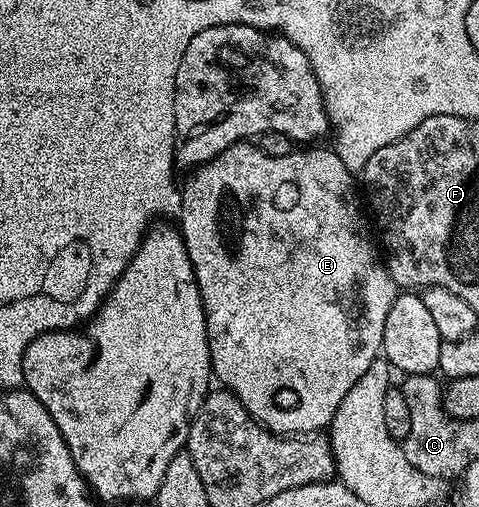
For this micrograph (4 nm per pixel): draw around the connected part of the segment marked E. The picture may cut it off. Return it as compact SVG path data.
M244 140L244 141L236 141L236 143L235 143L235 144L233 144L233 145L232 145L232 146L231 146L231 147L227 147L227 148L226 148L226 149L225 149L225 150L224 150L224 151L223 151L223 152L221 152L221 153L220 153L220 154L219 154L219 155L215 155L215 156L214 156L214 157L213 157L213 158L212 158L212 159L210 159L210 160L209 160L209 161L207 161L207 162L205 162L205 164L204 164L204 165L199 165L199 166L196 166L196 168L194 168L194 169L193 169L193 170L192 170L192 172L190 172L190 173L193 173L193 174L191 174L191 175L190 175L190 177L189 177L189 182L187 182L187 183L186 183L186 185L185 185L185 189L184 189L184 185L183 185L183 188L182 188L182 189L181 189L181 190L180 190L180 195L181 195L181 207L180 207L180 210L179 210L179 218L180 218L180 217L181 217L181 222L179 222L179 228L180 228L180 231L181 231L181 238L183 238L183 240L185 240L185 246L186 246L186 247L187 247L187 255L188 255L188 256L189 256L189 258L190 258L190 259L191 259L191 263L192 263L192 264L193 264L193 270L194 270L194 271L195 271L195 279L196 279L196 280L197 280L197 286L198 286L198 287L199 287L199 295L200 295L200 296L201 296L201 302L202 302L202 303L203 303L203 307L204 307L204 308L205 308L205 326L206 326L206 327L207 327L207 343L208 343L208 344L209 344L209 364L210 364L210 366L211 366L211 373L212 373L212 376L213 376L213 377L214 377L214 378L216 378L216 380L217 380L217 377L218 377L218 379L219 379L219 380L221 380L221 381L218 381L218 382L220 382L220 384L221 384L221 385L222 385L222 386L224 386L224 388L226 388L226 389L228 389L228 390L229 390L229 392L231 392L231 393L233 393L233 394L235 394L235 395L236 395L236 397L238 397L238 399L240 399L240 401L241 401L241 402L242 402L242 403L243 403L243 407L244 407L244 408L245 408L245 409L246 409L246 410L247 410L247 412L248 412L248 413L249 413L249 414L251 414L251 416L252 416L252 417L253 417L253 418L255 418L255 419L256 419L256 421L258 421L258 422L259 422L259 424L260 424L260 425L262 425L262 427L264 427L264 429L268 429L268 430L269 430L269 432L270 432L270 433L275 433L275 434L278 434L278 435L317 435L317 434L320 434L320 433L321 433L321 432L322 432L322 431L325 431L325 430L328 430L328 427L329 427L329 424L331 424L331 422L333 422L333 416L334 416L334 415L335 415L335 411L336 411L336 410L337 410L337 408L338 408L338 407L339 407L339 403L343 403L343 395L347 395L347 391L351 391L351 387L355 387L355 379L359 379L359 375L363 375L363 371L367 371L367 367L371 367L371 363L372 363L372 362L373 362L373 360L374 360L374 359L376 359L376 357L377 357L377 356L379 356L379 354L380 354L380 353L381 353L381 352L382 352L382 347L381 347L381 344L382 344L382 343L383 343L383 327L384 327L384 326L385 326L385 324L386 324L386 323L387 323L387 311L391 311L391 303L392 303L392 302L393 302L393 300L395 300L395 298L397 298L397 295L398 295L398 292L399 292L399 290L398 290L398 287L397 287L397 285L396 285L396 283L395 283L395 282L394 282L394 281L393 281L393 280L392 280L392 279L391 279L391 275L390 275L390 274L389 274L389 270L388 270L388 268L387 268L387 265L386 265L386 262L385 262L385 261L384 261L384 260L383 260L383 257L382 257L382 254L381 254L381 253L380 253L380 252L379 252L379 249L378 249L378 253L379 253L379 254L377 254L377 249L376 249L376 247L375 247L375 246L373 246L373 241L372 241L372 239L371 239L371 238L369 238L369 229L368 229L368 227L367 227L367 226L365 226L365 221L364 221L364 219L363 219L363 218L361 218L361 205L360 205L360 203L359 203L359 202L357 202L357 193L358 193L358 197L359 197L359 189L358 189L358 186L357 186L357 185L356 185L356 184L355 184L355 177L354 177L354 174L352 174L352 173L350 173L350 172L349 172L349 168L348 168L348 167L346 167L346 166L345 166L345 159L344 159L344 156L342 156L342 154L341 154L341 153L340 153L340 152L337 152L337 153L332 153L332 151L331 151L331 150L329 150L329 149L317 149L317 148L321 148L321 147L309 147L309 148L306 148L306 149L309 149L309 150L307 150L307 151L306 151L306 153L300 153L300 151L294 151L294 152L291 152L291 153L284 153L284 154L283 154L283 155L279 155L279 156L278 156L278 157L276 157L276 156L275 156L275 155L271 155L271 154L270 154L270 153L265 153L265 152L263 152L263 150L261 150L261 146L260 146L260 144L257 144L257 143L250 143L250 142L249 142L249 141L248 141L248 140Z

